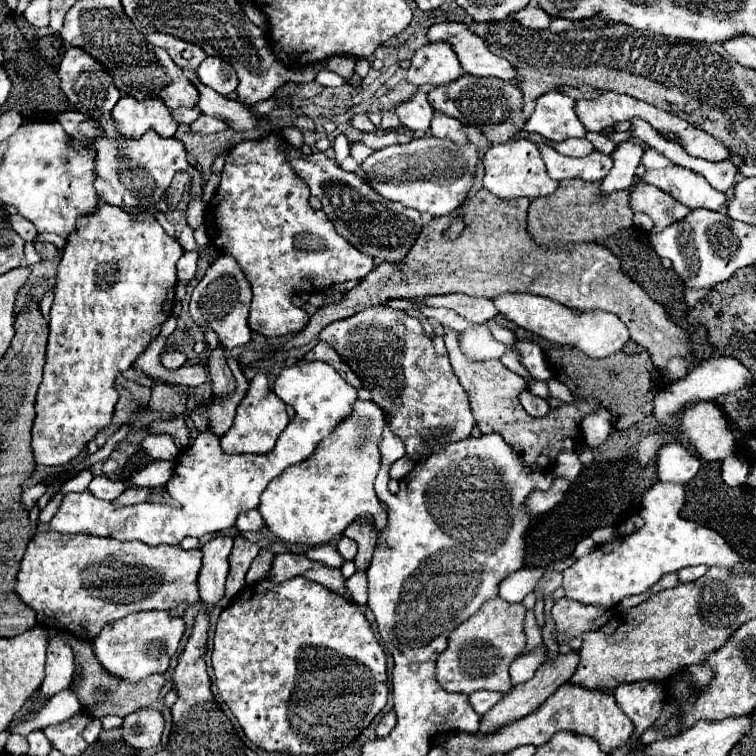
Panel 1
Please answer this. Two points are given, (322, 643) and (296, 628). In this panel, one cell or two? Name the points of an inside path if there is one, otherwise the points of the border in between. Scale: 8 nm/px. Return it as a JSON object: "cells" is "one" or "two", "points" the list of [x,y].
{"cells":"one","points":[[308,621]]}

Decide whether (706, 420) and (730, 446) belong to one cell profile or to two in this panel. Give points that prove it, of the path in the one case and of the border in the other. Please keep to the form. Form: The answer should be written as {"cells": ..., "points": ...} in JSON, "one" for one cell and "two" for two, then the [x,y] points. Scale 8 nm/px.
{"cells":"one","points":[[719,433]]}

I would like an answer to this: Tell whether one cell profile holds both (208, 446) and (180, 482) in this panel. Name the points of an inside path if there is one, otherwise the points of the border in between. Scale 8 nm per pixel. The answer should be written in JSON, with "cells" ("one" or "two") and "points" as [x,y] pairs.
{"cells":"one","points":[[198,471]]}

